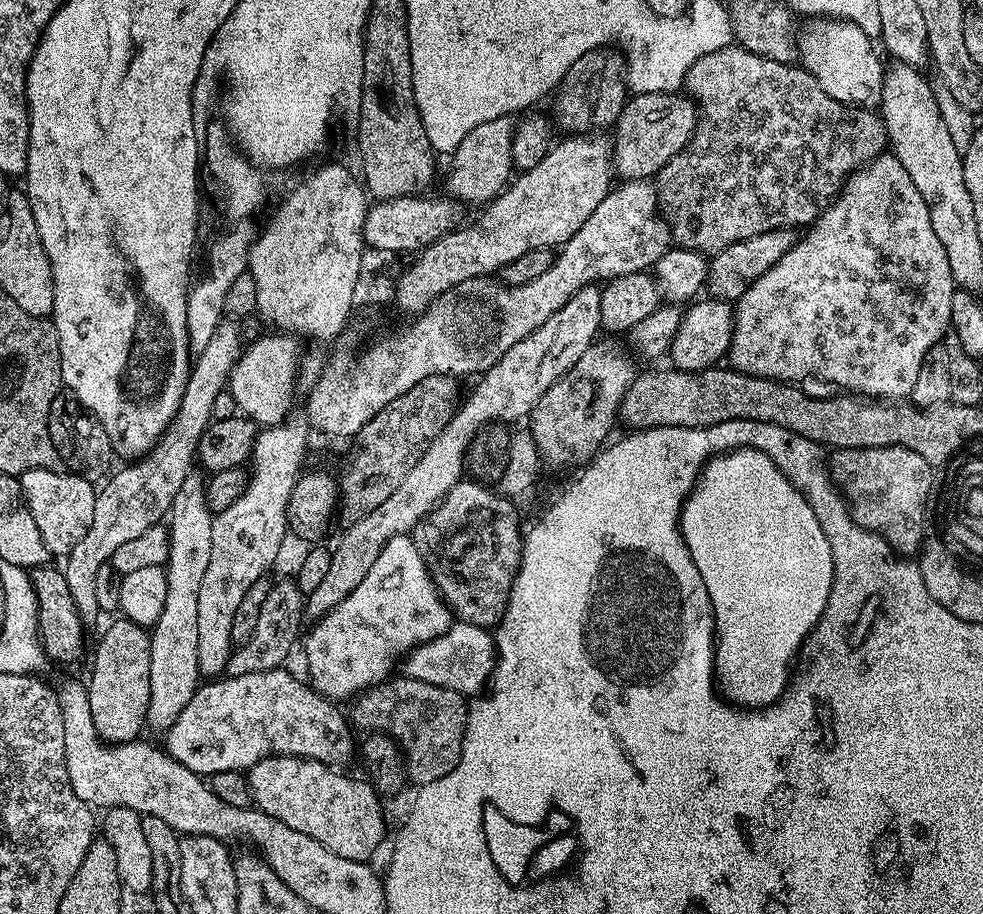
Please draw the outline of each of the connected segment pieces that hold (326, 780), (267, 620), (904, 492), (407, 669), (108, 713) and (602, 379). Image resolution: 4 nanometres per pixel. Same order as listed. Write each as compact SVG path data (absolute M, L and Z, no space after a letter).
M274 755L274 762L270 762L270 766L258 766L258 786L264 788L264 798L260 798L259 802L258 798L252 798L252 804L260 811L270 814L270 810L274 810L274 798L268 798L268 786L262 782L262 778L278 778L286 786L282 790L282 802L288 802L288 806L298 806L276 810L272 816L278 818L278 822L294 826L298 834L306 834L322 842L322 846L326 846L334 854L342 854L342 858L372 858L368 856L374 855L376 847L384 840L384 808L380 805L382 797L367 779L351 780L334 769L335 767L318 760L306 760L303 756L298 756L298 762L286 762L286 756Z
M293 579L282 580L274 584L267 594L266 602L259 611L258 626L252 638L244 645L237 647L228 657L225 671L228 676L241 676L246 673L262 673L266 670L281 667L295 642L299 641L300 618L304 616L304 595Z
M882 446L842 448L831 456L830 475L857 524L864 528L871 524L926 524L928 510L923 507L923 501L933 495L934 470L922 454L900 446Z
M453 623L452 627L438 638L411 649L403 657L403 675L409 680L421 680L439 688L448 688L452 692L479 693L489 683L490 673L494 667L494 638L489 629L487 632L486 629L479 628L479 623L463 623Z
M119 618L100 636L100 641L96 644L96 657L92 660L92 677L86 680L88 689L88 701L90 702L90 714L93 715L94 726L97 727L97 733L105 742L110 744L131 744L133 740L141 735L140 731L145 731L146 721L148 718L148 707L150 706L150 642L151 635L139 624L135 624L127 618Z
M600 338L593 342L532 407L530 431L545 469L568 468L571 464L591 460L605 443L604 435L611 430L612 422L617 421L620 403L638 368L616 341L619 339L608 339L612 340Z

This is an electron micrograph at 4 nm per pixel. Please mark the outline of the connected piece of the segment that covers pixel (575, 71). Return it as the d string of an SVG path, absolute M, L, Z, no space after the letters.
M601 46L582 54L561 78L556 96L554 120L568 134L584 134L591 124L613 125L626 103L626 60L615 47Z

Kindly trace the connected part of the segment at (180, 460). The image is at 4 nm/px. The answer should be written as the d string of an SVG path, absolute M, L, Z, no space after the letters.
M227 322L221 323L204 352L195 357L185 396L179 408L175 409L172 421L160 436L160 441L145 456L135 462L125 463L128 464L125 468L117 467L103 481L104 489L101 487L97 491L94 522L90 522L90 529L68 552L64 558L66 564L62 566L75 615L83 625L94 623L98 614L97 580L102 564L104 566L109 561L116 548L137 538L169 515L178 490L182 490L186 478L193 471L192 460L194 464L196 446L213 421L214 398L225 391L237 360L236 328Z

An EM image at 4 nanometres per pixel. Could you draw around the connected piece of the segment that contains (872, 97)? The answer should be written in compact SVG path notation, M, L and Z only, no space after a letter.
M812 18L807 23L798 38L798 54L808 60L809 68L820 77L824 88L841 100L875 104L879 108L886 68L880 65L870 37L847 20Z

